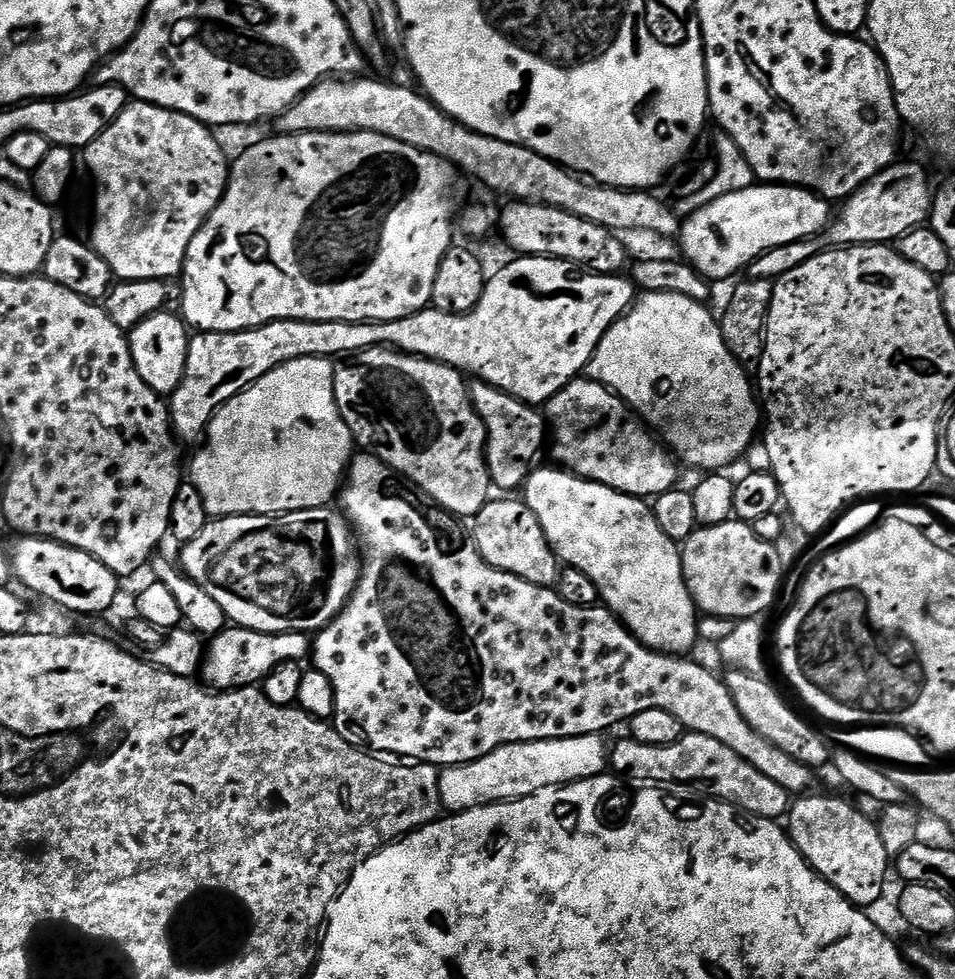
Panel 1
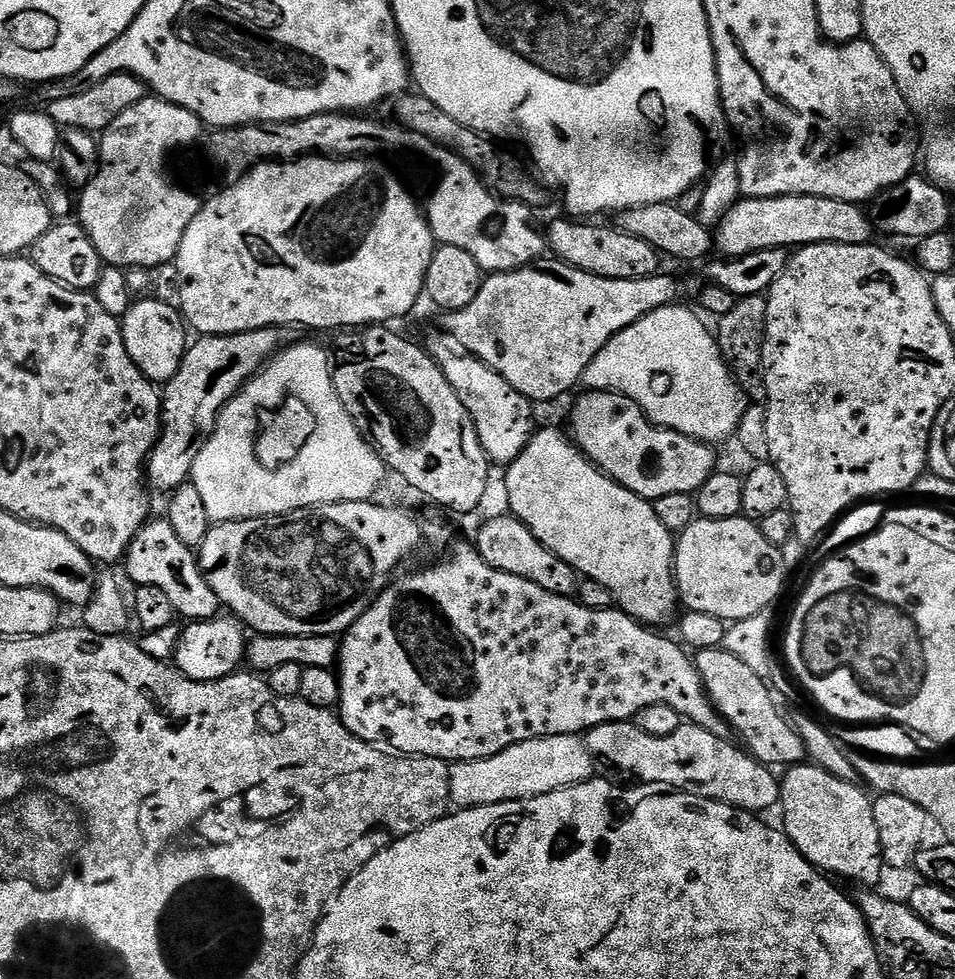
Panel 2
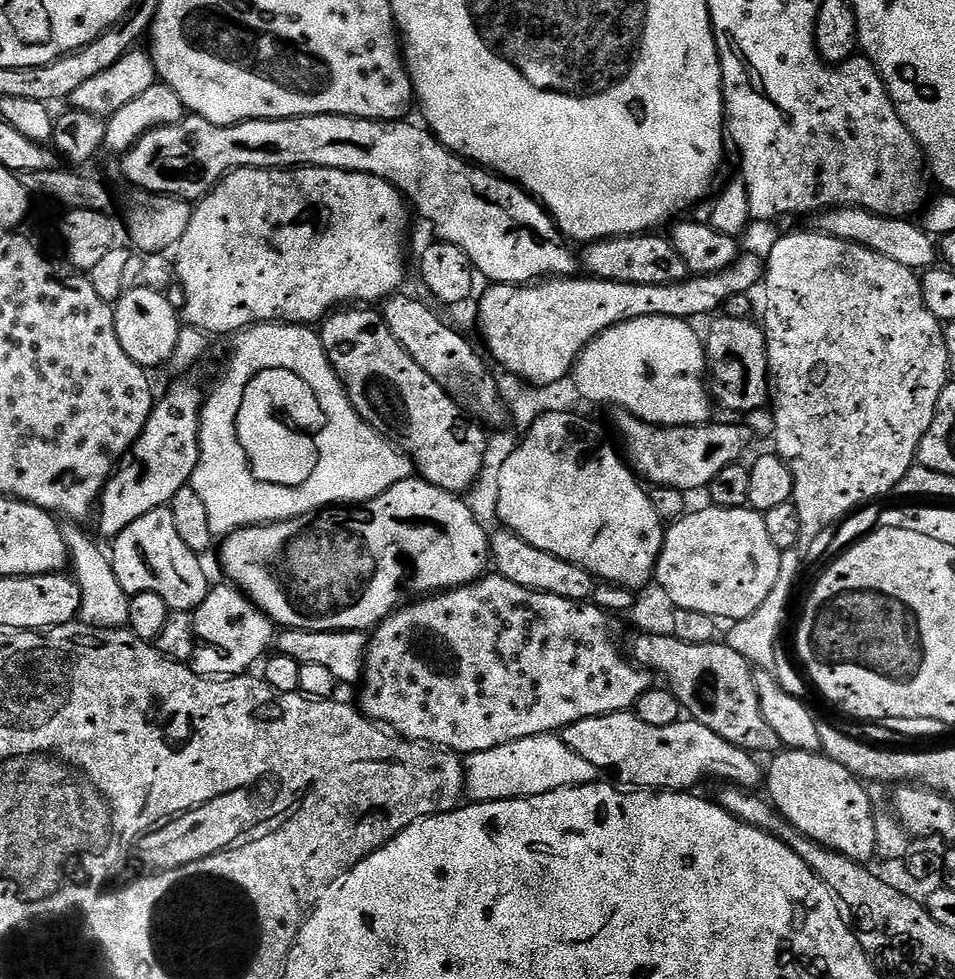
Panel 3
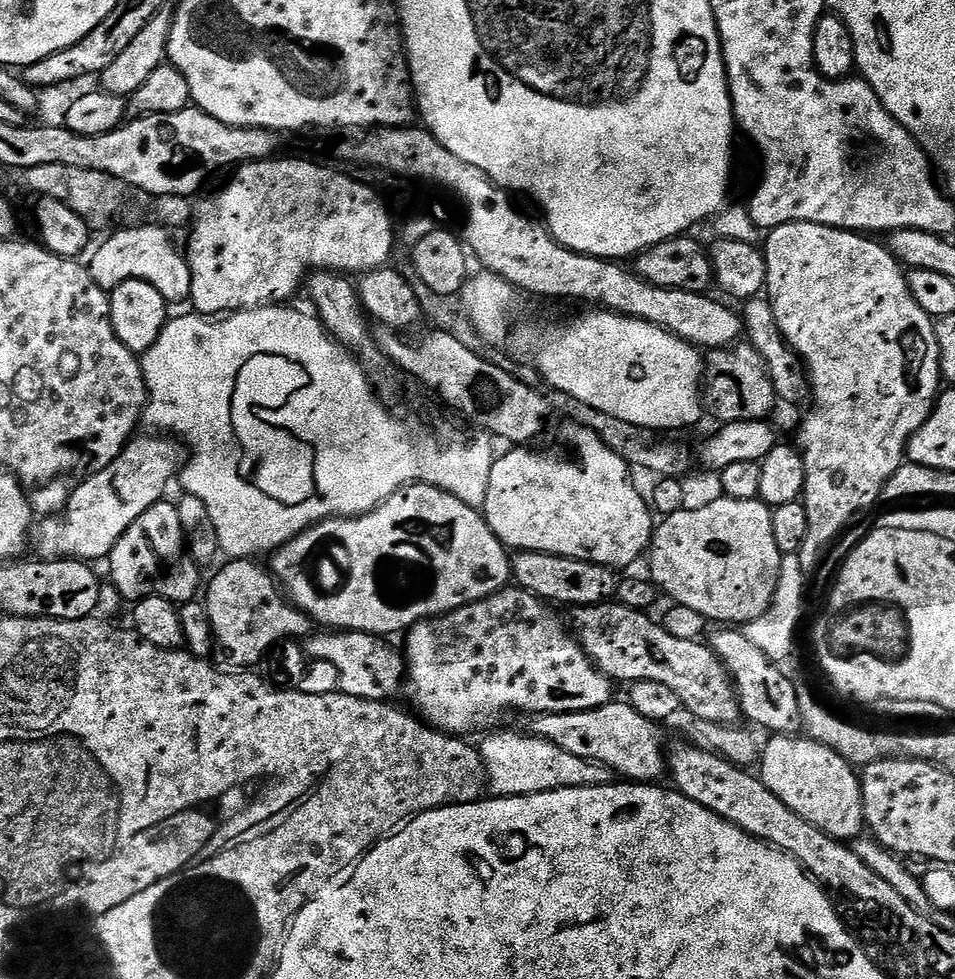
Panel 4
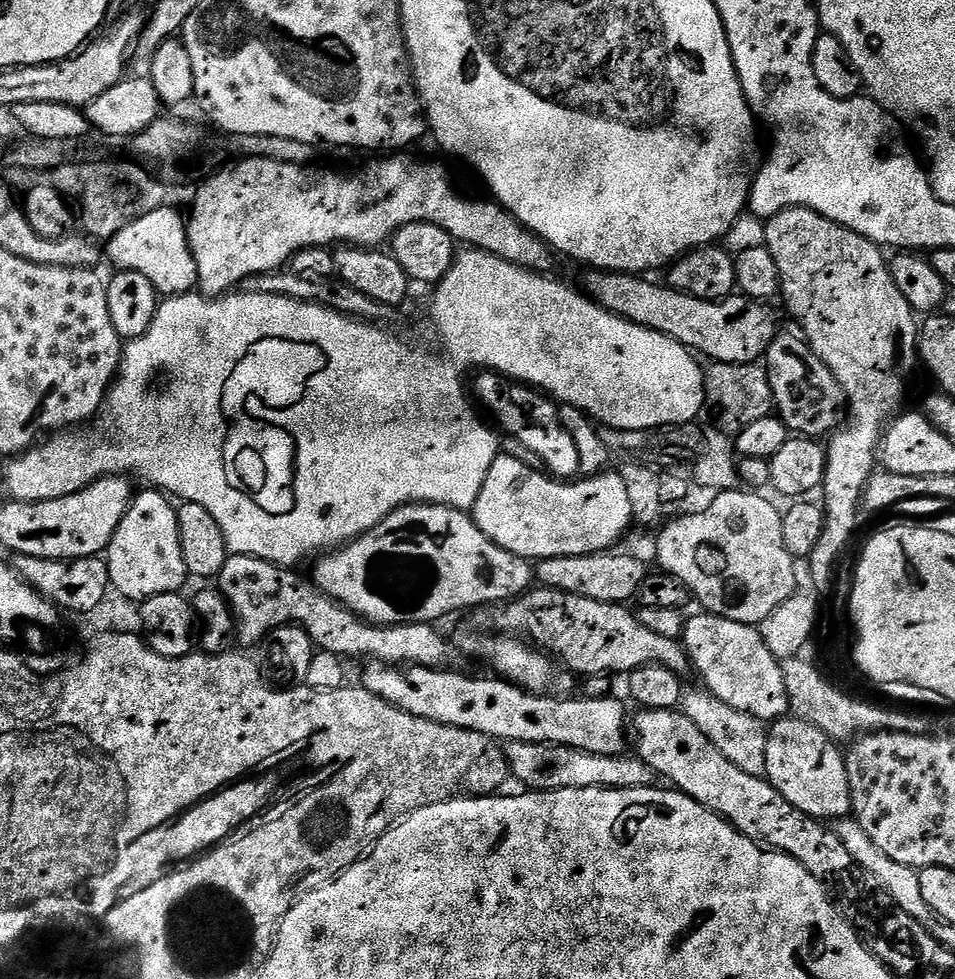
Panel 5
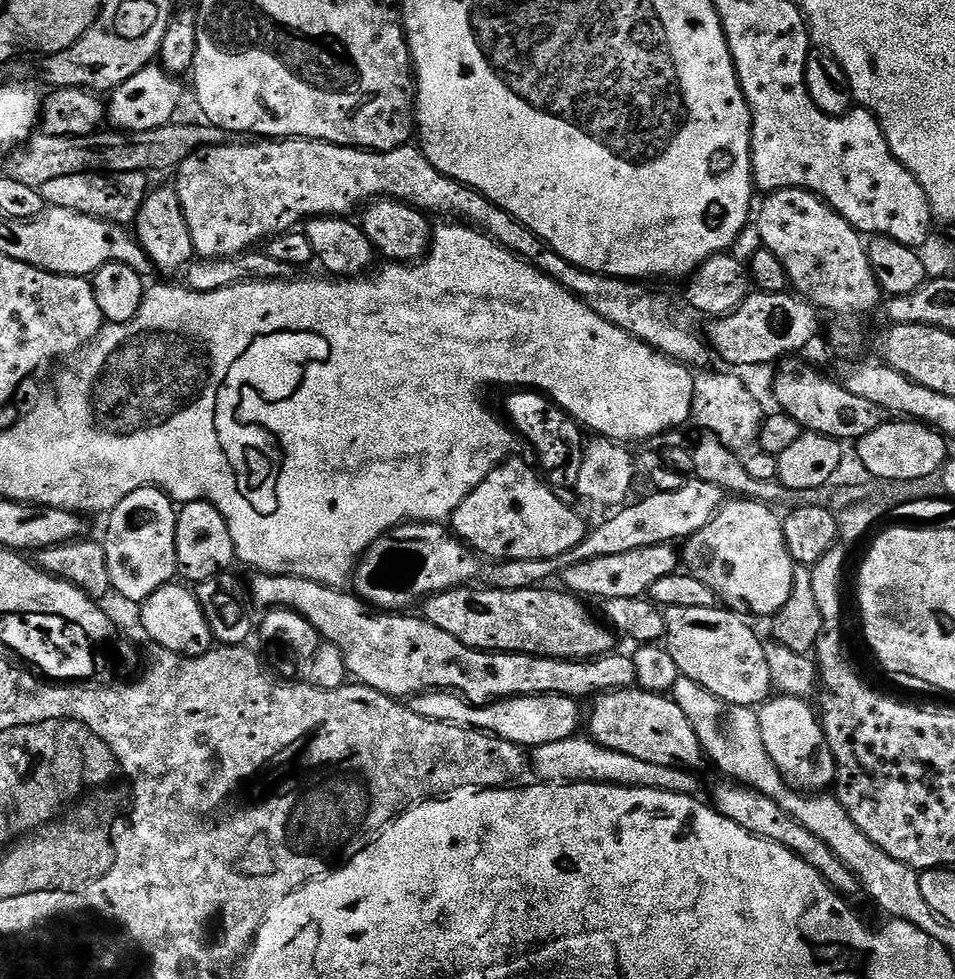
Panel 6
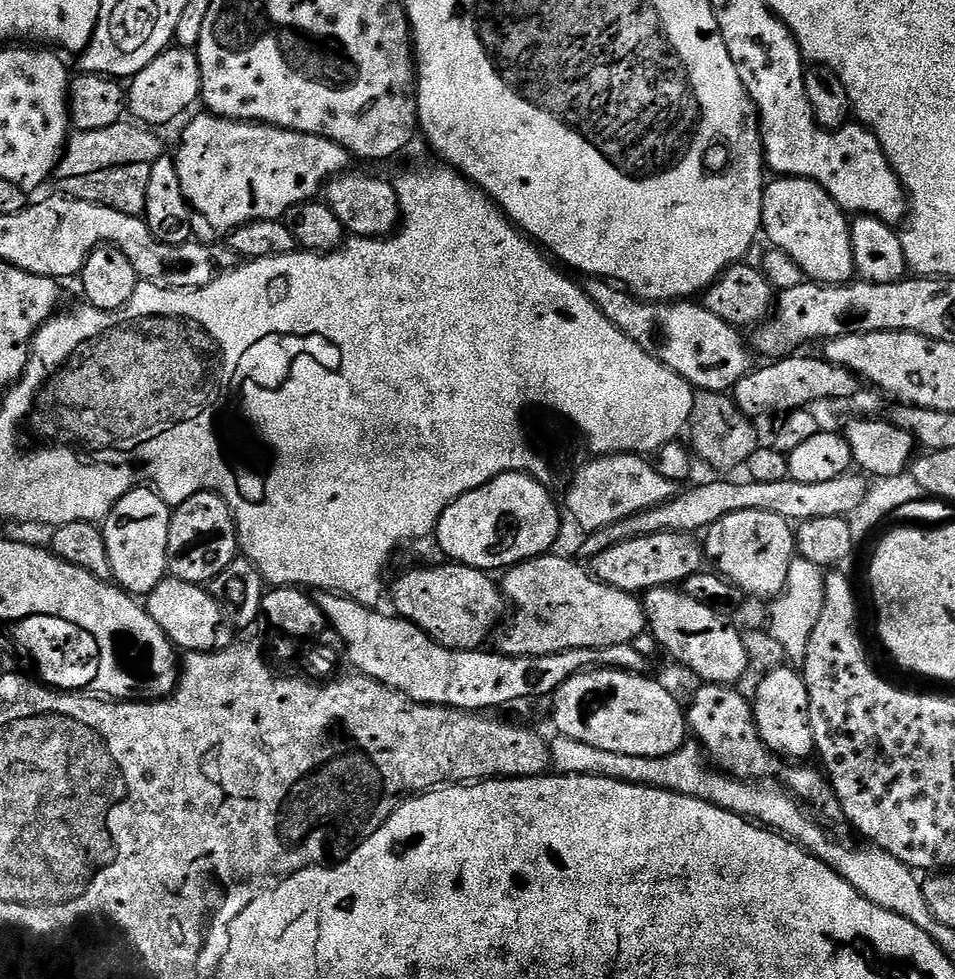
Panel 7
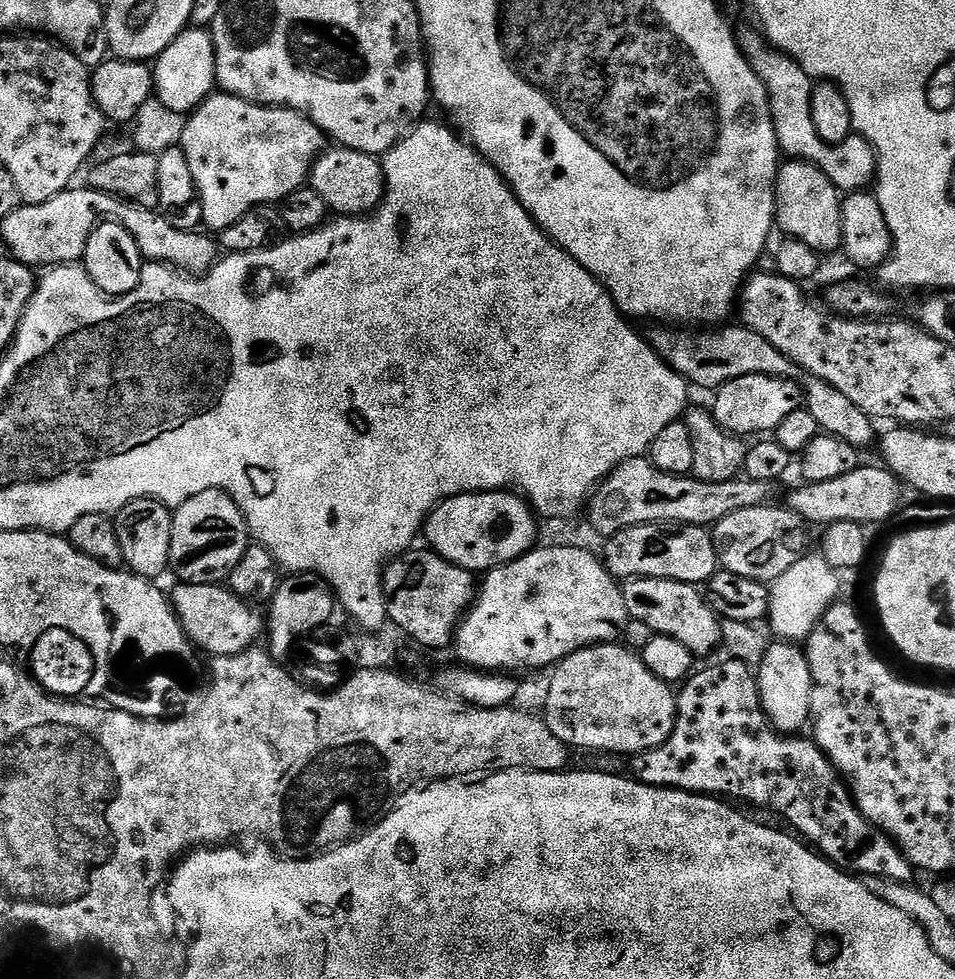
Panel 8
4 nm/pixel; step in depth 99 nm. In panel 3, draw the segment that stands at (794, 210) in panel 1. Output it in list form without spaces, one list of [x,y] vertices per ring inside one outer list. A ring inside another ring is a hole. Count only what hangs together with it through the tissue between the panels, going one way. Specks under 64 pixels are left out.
[[[830,208],[819,213],[818,220],[819,231],[827,236],[869,248],[886,258],[894,258],[894,262],[899,262],[901,266],[913,270],[927,270],[937,263],[937,241],[919,223],[911,224],[911,219],[880,216],[876,212],[866,211],[865,208]]]

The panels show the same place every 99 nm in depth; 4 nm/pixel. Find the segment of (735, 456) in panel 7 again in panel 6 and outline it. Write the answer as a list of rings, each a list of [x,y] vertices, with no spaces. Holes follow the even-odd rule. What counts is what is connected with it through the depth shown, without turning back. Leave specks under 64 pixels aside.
[[[700,370],[695,373],[691,419],[694,424],[696,420],[695,427],[699,431],[714,434],[714,438],[718,438],[718,442],[722,442],[722,446],[726,446],[731,452],[743,453],[759,441],[766,411],[764,412],[763,406],[760,405],[759,398],[748,389],[746,381],[731,376],[736,375],[731,371],[712,371]]]

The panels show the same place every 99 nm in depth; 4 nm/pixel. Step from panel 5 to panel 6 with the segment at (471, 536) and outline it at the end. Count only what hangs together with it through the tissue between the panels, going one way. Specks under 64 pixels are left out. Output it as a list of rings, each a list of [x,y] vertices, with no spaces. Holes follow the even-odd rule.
[[[691,478],[685,479],[679,490],[658,492],[649,491],[649,496],[641,500],[633,499],[619,510],[613,511],[609,520],[604,520],[596,529],[585,531],[582,542],[566,554],[556,556],[552,560],[509,560],[495,565],[491,583],[497,588],[518,590],[543,585],[552,575],[561,570],[576,566],[578,562],[590,562],[594,558],[611,558],[613,554],[630,554],[630,550],[653,548],[663,544],[675,545],[688,540],[702,526],[706,526],[720,513],[726,503],[726,493],[710,482],[702,482]],[[409,522],[402,524],[398,528],[386,533],[382,538],[378,538],[372,543],[356,566],[354,573],[355,595],[361,600],[372,605],[377,610],[385,612],[403,613],[405,610],[419,605],[428,599],[429,596],[437,596],[440,592],[445,592],[451,588],[468,586],[480,572],[481,561],[477,553],[469,545],[463,543],[459,536],[452,531],[451,527],[439,524],[418,524]]]

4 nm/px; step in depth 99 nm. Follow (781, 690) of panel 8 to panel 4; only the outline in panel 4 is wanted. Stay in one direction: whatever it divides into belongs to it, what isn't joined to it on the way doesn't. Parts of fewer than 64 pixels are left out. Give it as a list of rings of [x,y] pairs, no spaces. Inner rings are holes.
[[[772,734],[767,739],[768,745],[763,745],[758,756],[758,775],[770,794],[782,798],[798,818],[818,826],[822,834],[841,842],[855,841],[866,828],[857,769],[834,754],[830,746],[822,746],[822,742],[814,742],[809,736]]]

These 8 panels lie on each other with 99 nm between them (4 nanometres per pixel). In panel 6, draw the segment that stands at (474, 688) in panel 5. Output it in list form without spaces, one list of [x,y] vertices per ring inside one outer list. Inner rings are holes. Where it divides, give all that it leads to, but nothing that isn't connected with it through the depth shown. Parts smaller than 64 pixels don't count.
[[[419,692],[411,697],[410,707],[414,714],[430,722],[457,724],[463,728],[477,728],[490,732],[506,742],[514,742],[519,748],[531,750],[546,746],[546,742],[562,742],[577,735],[582,728],[582,712],[570,696],[511,696],[505,700],[493,700],[491,704],[471,704],[458,692]]]

